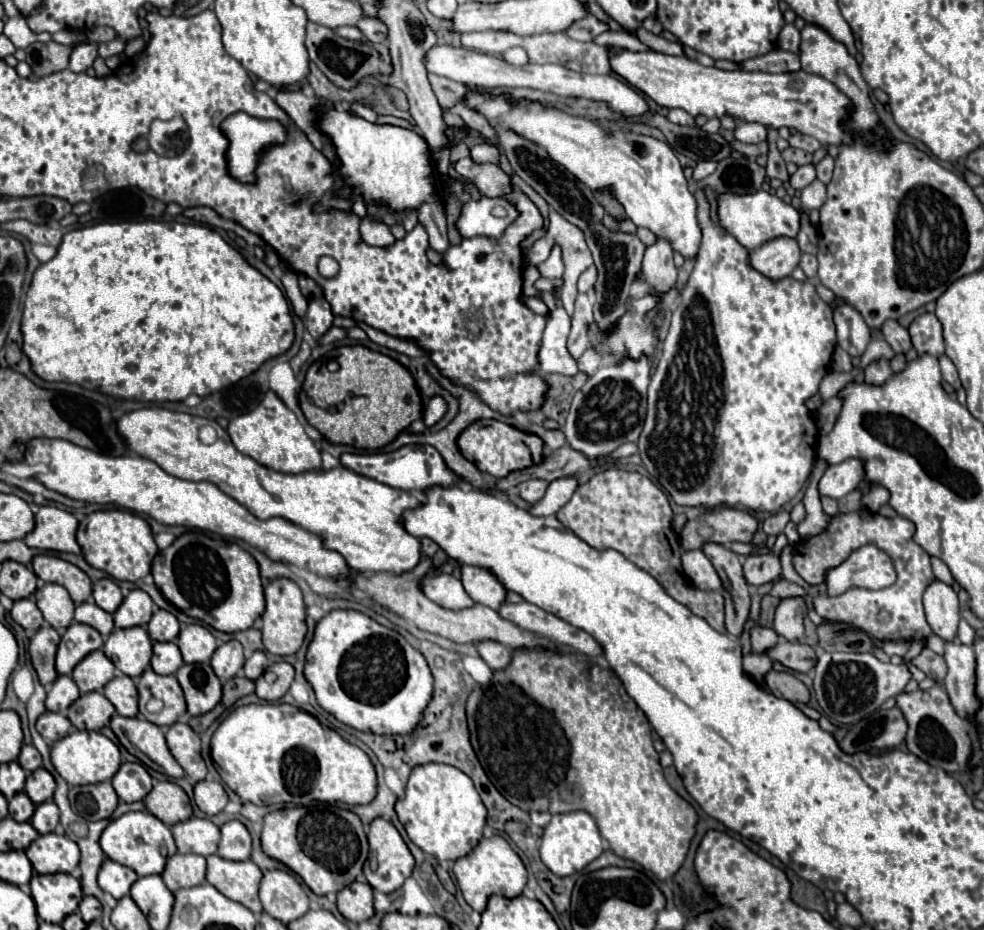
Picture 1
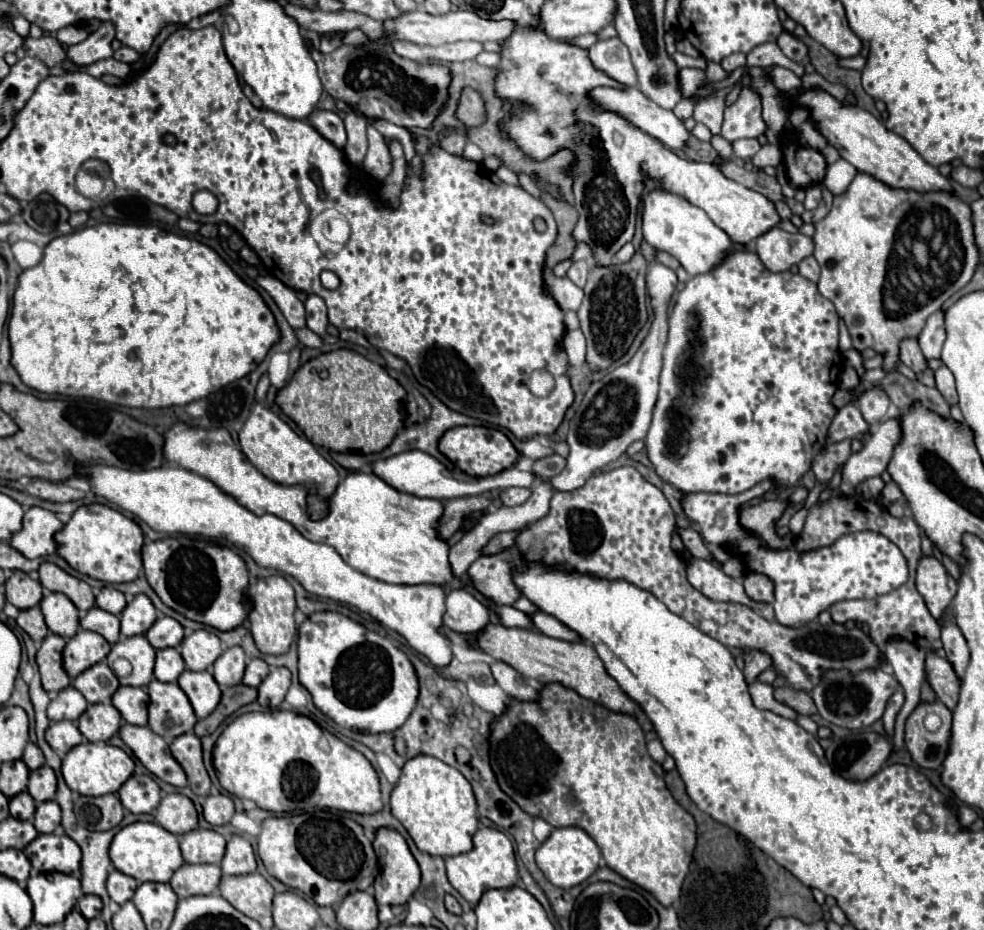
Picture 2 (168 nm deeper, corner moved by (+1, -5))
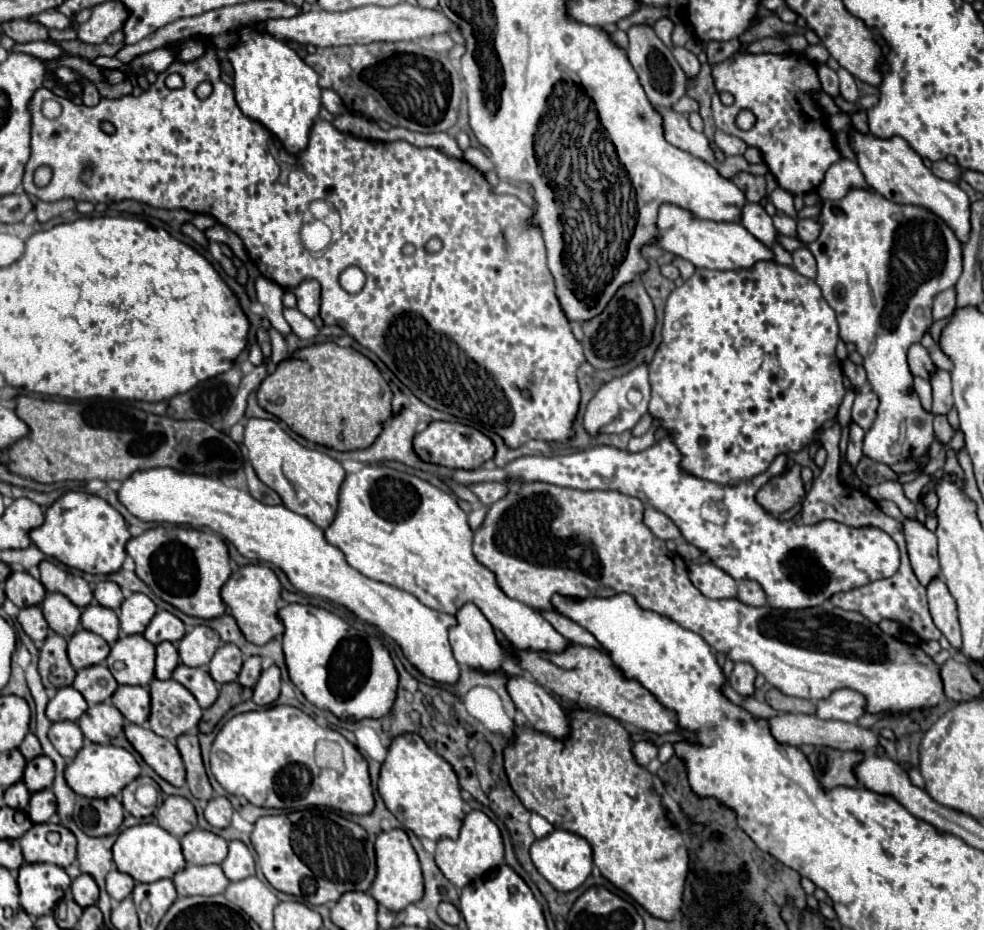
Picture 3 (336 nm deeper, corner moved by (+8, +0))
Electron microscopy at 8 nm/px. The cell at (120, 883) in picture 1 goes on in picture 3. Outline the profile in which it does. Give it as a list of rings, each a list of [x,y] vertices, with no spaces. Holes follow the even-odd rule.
[[[112,870],[108,876],[106,876],[106,890],[108,894],[114,898],[114,900],[124,900],[126,896],[132,894],[136,882],[124,874],[124,872],[118,872],[118,870]]]

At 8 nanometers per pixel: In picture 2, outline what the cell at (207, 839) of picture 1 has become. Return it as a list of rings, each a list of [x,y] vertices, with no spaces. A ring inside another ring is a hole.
[[[193,829],[179,835],[179,847],[187,863],[219,865],[225,853],[225,839],[213,829]]]

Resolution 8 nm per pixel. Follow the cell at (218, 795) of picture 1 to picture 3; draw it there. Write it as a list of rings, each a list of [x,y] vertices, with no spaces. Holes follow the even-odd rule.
[[[218,796],[218,798],[212,798],[204,810],[204,818],[210,826],[214,828],[226,828],[230,826],[230,820],[232,820],[232,804],[228,802],[228,798],[224,796]]]

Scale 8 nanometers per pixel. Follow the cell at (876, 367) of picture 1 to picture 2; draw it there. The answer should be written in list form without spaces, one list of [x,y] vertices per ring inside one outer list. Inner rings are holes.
[[[869,387],[859,397],[859,409],[861,409],[865,421],[871,427],[879,425],[885,419],[887,409],[889,409],[889,403],[891,401],[889,401],[887,393],[881,387]]]

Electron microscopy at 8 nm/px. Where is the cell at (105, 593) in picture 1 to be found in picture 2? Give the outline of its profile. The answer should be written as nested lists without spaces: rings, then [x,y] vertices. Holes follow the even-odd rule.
[[[105,585],[101,589],[101,593],[97,595],[97,607],[101,607],[103,611],[109,611],[113,615],[119,615],[125,609],[125,597],[115,587]]]

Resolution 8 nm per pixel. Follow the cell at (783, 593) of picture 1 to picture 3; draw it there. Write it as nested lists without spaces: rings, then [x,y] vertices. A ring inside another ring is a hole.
[[[696,564],[688,566],[688,574],[692,584],[708,598],[736,598],[738,582],[716,568],[714,564]]]

